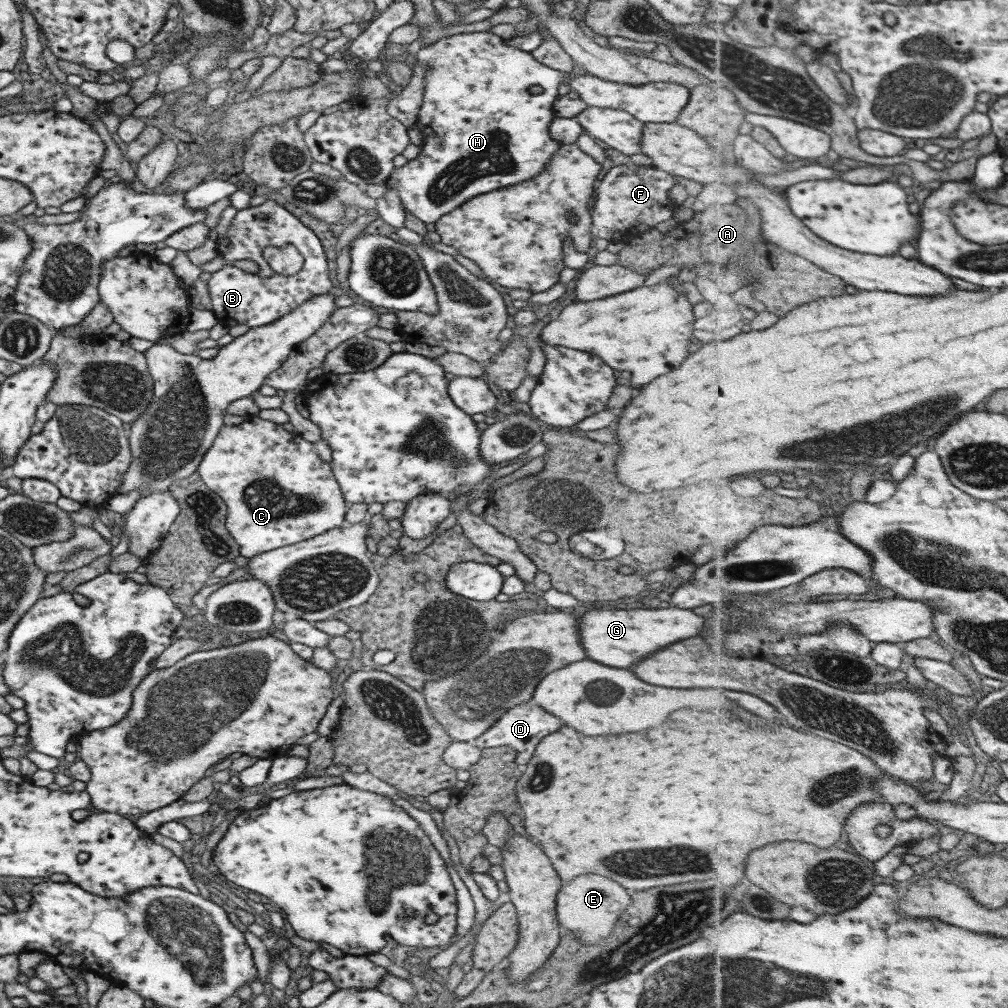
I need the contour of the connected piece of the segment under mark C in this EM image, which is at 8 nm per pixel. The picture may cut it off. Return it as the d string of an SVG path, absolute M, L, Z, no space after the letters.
M247 418L235 426L224 425L212 446L203 454L198 474L204 484L226 503L225 527L236 539L242 556L253 557L340 527L348 503L332 472L331 464L320 459L314 444L298 432L286 431L282 424L260 418Z

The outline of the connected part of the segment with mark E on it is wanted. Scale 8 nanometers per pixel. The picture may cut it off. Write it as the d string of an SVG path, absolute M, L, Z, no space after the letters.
M578 876L561 885L556 899L557 919L561 929L571 930L585 945L592 945L611 936L612 928L622 912L632 909L632 894L604 876Z

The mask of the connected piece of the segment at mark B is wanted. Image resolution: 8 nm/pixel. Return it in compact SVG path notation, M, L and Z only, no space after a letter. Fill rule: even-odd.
M268 199L261 206L254 206L253 208L246 208L236 213L232 220L232 228L228 230L224 240L217 242L217 249L219 255L226 261L226 266L218 272L212 274L212 278L208 280L208 294L210 295L210 302L212 303L211 311L214 312L218 322L228 327L235 327L237 325L246 325L249 329L254 329L260 326L265 326L282 318L296 306L300 306L303 302L318 296L319 294L326 294L335 285L330 280L330 271L328 271L328 258L326 252L318 240L315 233L305 226L296 216L288 212L286 208L279 206L276 202ZM267 246L295 246L302 254L304 263L303 268L298 273L286 277L274 272L270 266L266 264L263 258L264 249ZM250 260L258 265L259 272L257 274L248 274L236 266L232 266L232 261Z

